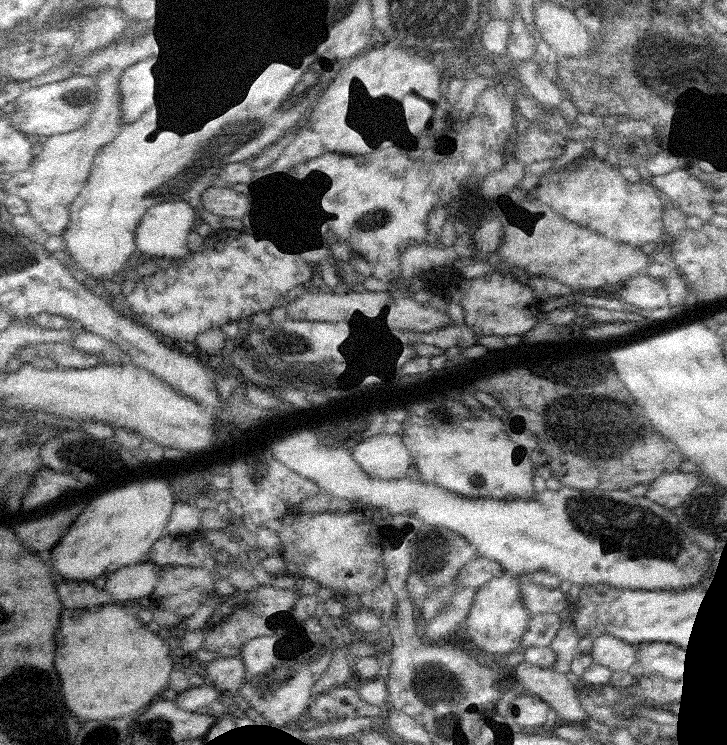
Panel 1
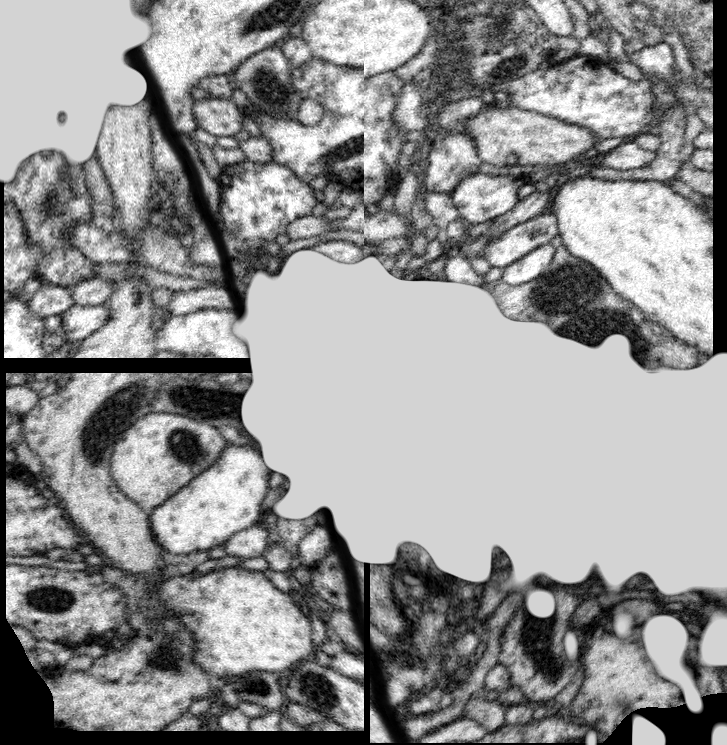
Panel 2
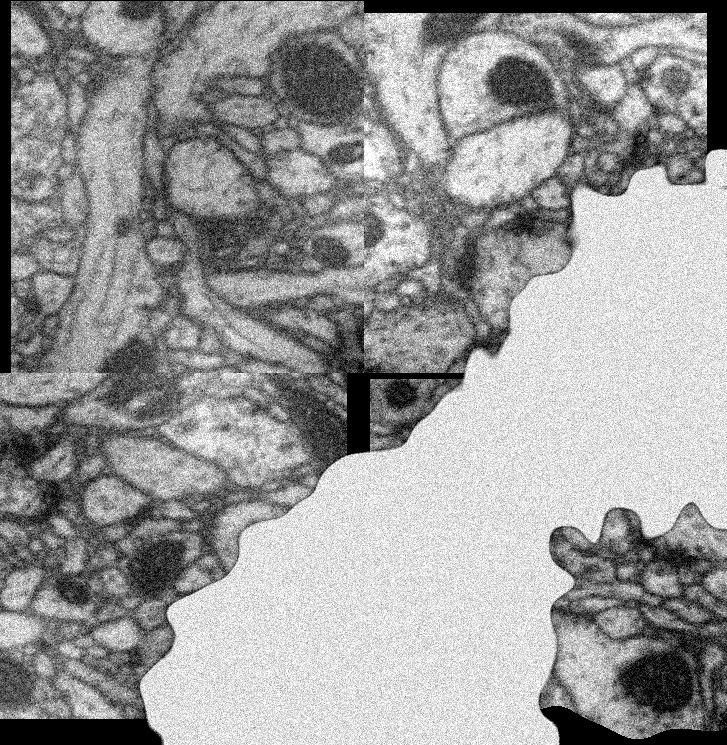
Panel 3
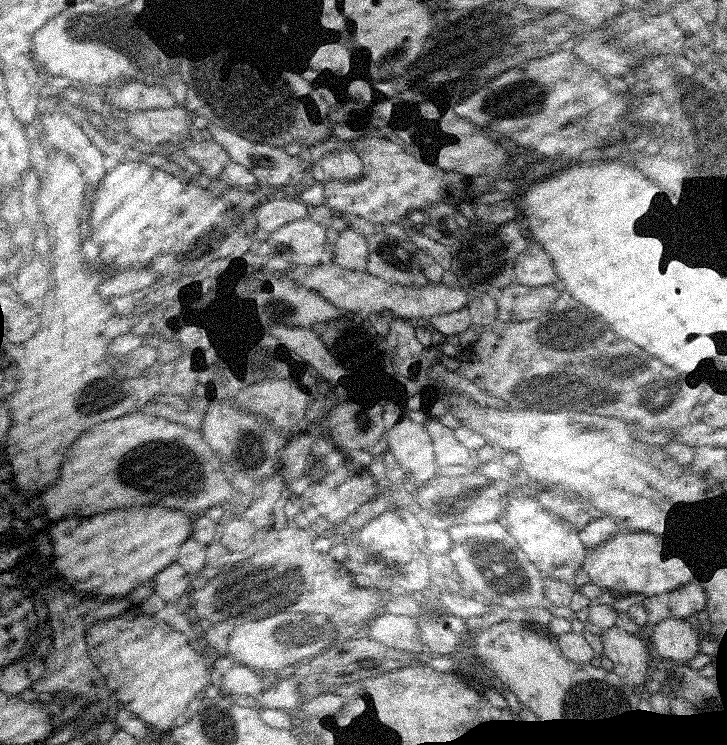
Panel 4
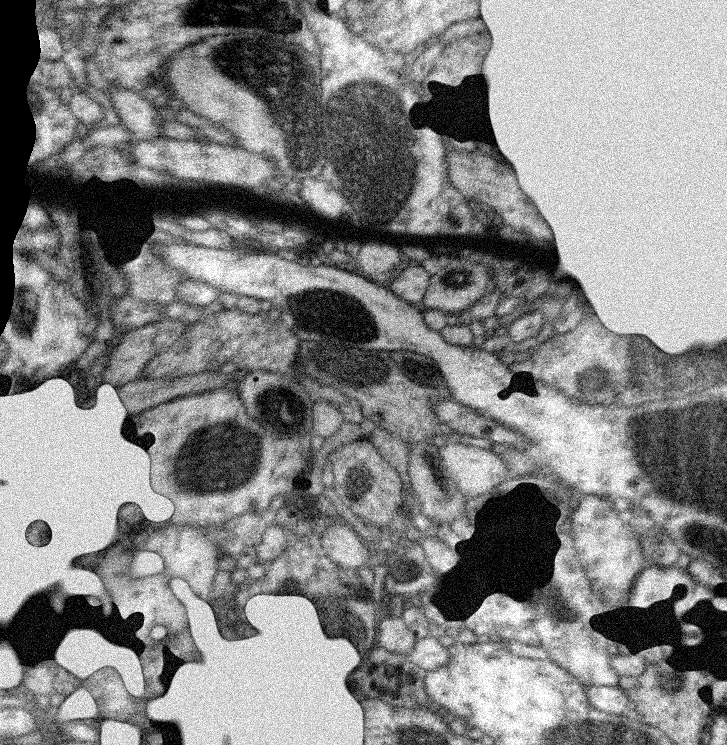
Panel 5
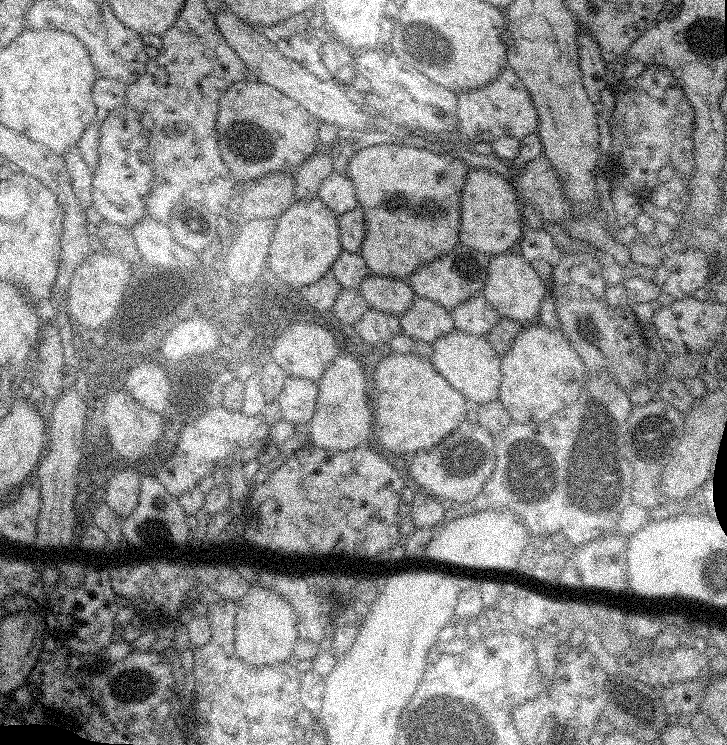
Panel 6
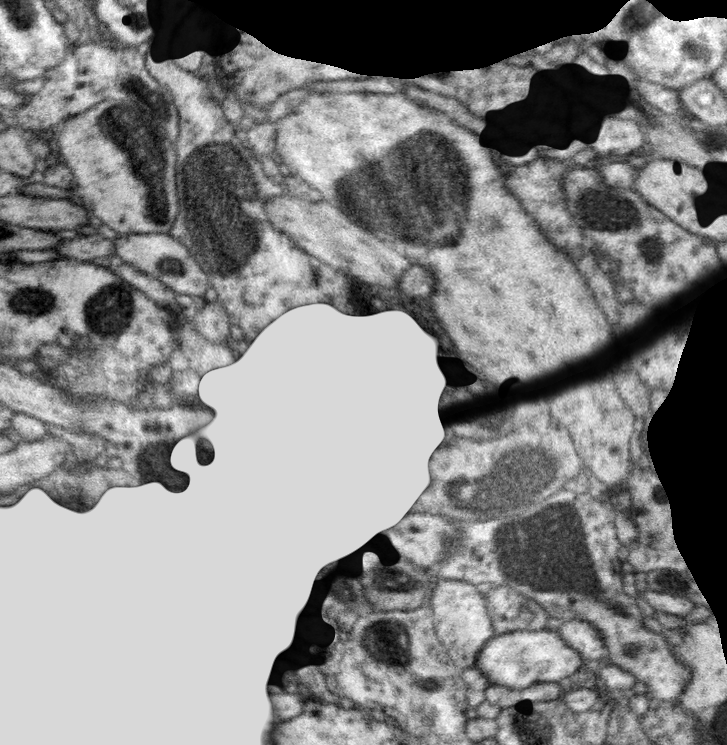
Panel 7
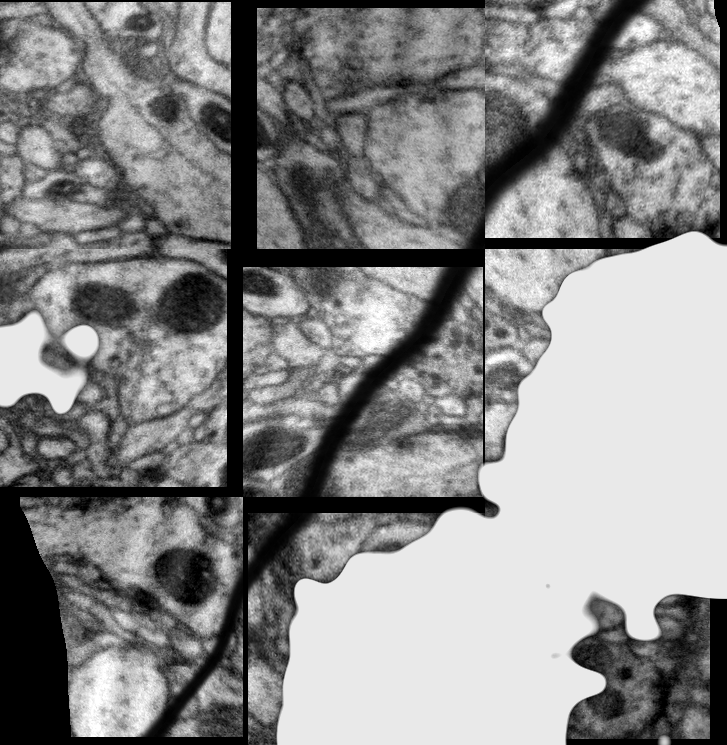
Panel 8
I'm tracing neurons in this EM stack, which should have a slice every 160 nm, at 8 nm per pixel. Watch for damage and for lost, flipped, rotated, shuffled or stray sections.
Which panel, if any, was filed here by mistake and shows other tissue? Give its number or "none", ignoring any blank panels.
6

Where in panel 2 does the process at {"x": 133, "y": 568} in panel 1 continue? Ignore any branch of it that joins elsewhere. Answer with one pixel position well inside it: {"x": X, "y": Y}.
{"x": 249, "y": 544}

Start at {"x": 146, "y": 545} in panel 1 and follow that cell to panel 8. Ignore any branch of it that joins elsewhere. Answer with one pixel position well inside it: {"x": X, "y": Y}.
{"x": 122, "y": 701}

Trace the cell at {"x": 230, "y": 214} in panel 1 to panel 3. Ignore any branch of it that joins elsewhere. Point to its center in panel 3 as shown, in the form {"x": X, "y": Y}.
{"x": 249, "y": 112}

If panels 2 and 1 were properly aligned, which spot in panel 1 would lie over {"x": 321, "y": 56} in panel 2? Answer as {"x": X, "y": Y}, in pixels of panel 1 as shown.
{"x": 329, "y": 138}

